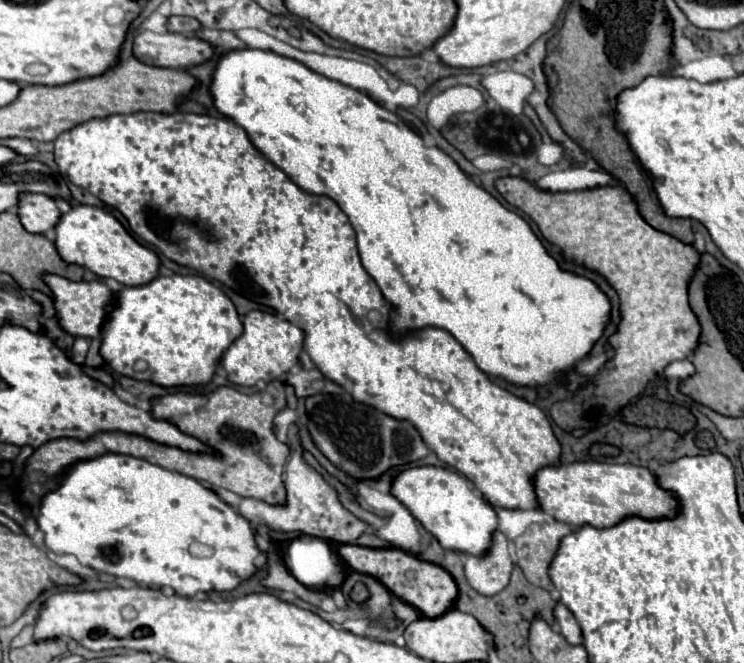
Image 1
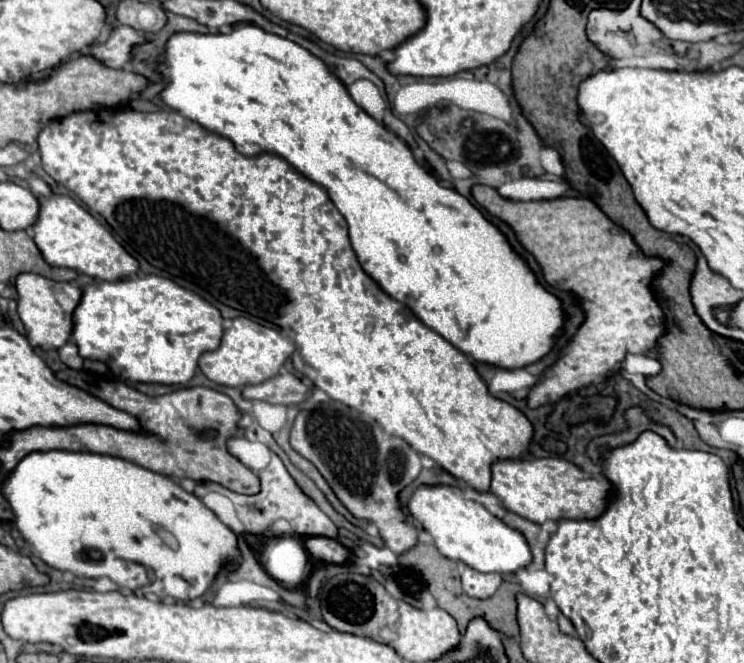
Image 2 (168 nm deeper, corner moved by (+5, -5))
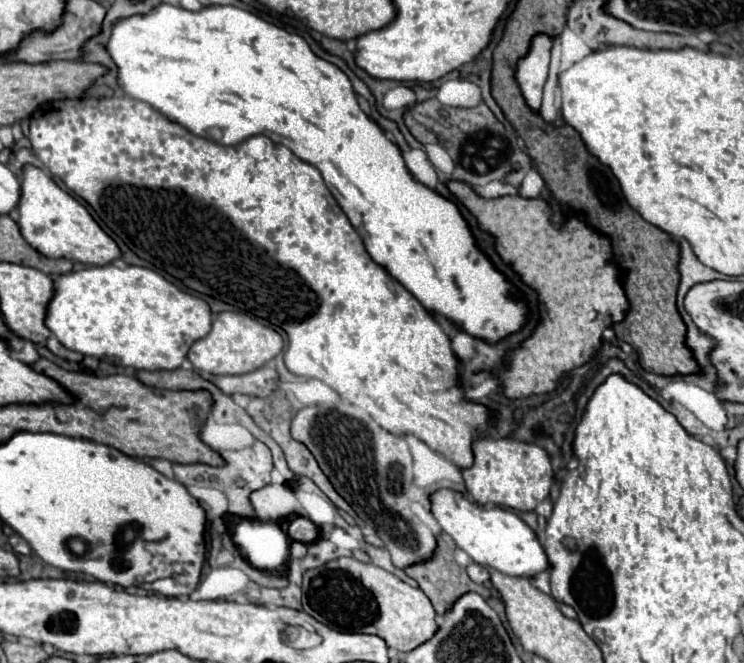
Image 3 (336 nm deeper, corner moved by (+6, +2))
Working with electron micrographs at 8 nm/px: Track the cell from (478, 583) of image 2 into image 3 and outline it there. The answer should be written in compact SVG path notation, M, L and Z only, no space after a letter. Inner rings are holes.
M468 564L466 572L468 572L468 576L470 576L476 584L486 584L486 582L490 580L488 568L484 568L484 566L480 566L480 564Z

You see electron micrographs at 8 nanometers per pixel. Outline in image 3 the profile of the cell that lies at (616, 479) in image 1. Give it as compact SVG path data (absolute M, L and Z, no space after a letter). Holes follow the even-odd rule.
M482 438L474 442L474 466L462 470L466 490L480 504L506 506L518 512L532 512L550 496L554 484L552 460L546 450L536 444L526 444L510 438Z

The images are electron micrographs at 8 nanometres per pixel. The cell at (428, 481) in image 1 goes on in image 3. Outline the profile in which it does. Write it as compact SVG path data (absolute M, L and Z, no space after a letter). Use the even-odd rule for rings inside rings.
M448 488L430 494L432 514L440 522L442 532L454 538L454 542L478 564L490 566L508 576L532 578L548 568L548 558L540 546L534 530L516 514L500 506L478 506L470 502L462 492Z

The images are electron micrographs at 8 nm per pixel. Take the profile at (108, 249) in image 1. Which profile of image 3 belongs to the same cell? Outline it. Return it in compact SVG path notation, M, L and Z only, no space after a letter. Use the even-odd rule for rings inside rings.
M36 166L24 168L18 216L18 224L26 242L46 258L66 258L88 266L106 266L122 258L118 244L96 224L90 212L66 190L62 190L50 174Z

